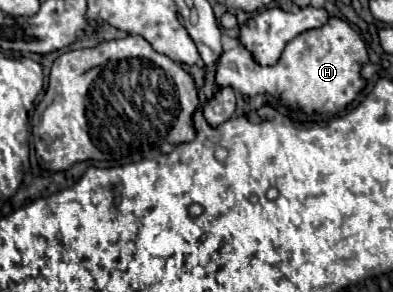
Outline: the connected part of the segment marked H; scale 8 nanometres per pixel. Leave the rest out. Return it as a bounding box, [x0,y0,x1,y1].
[217,18,369,114]

